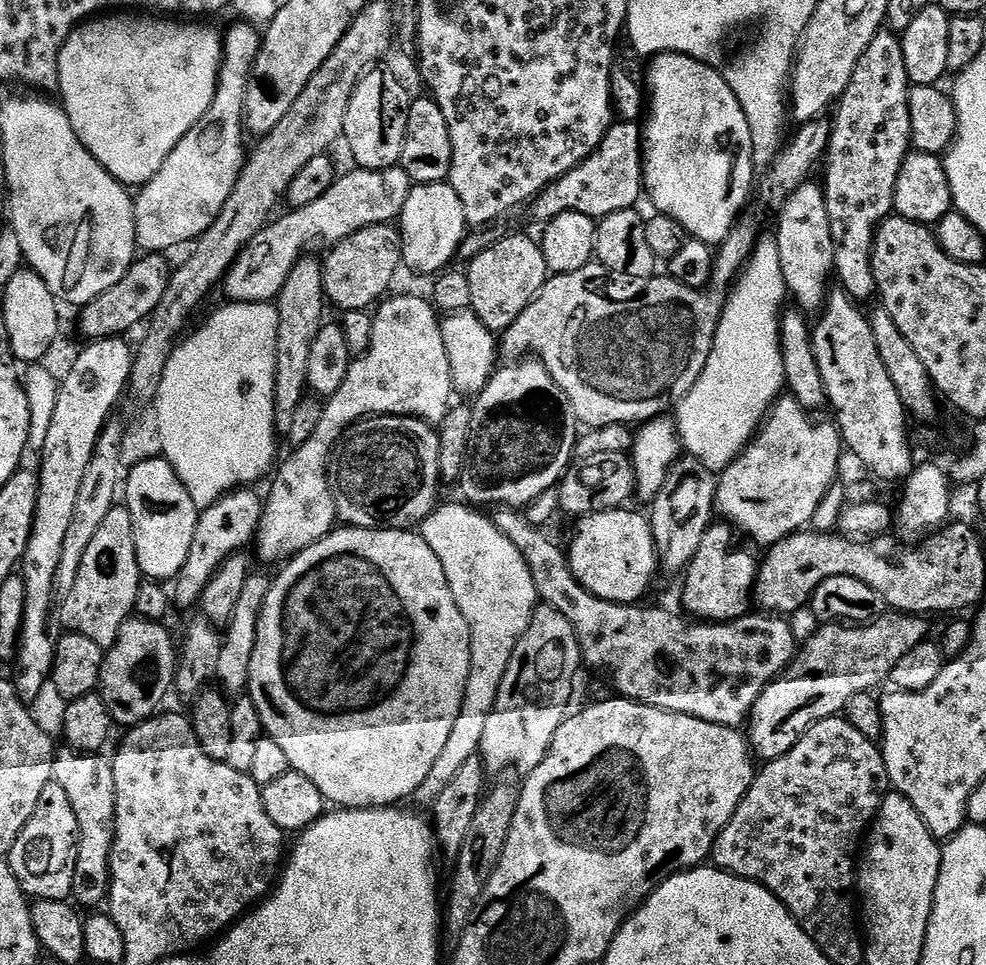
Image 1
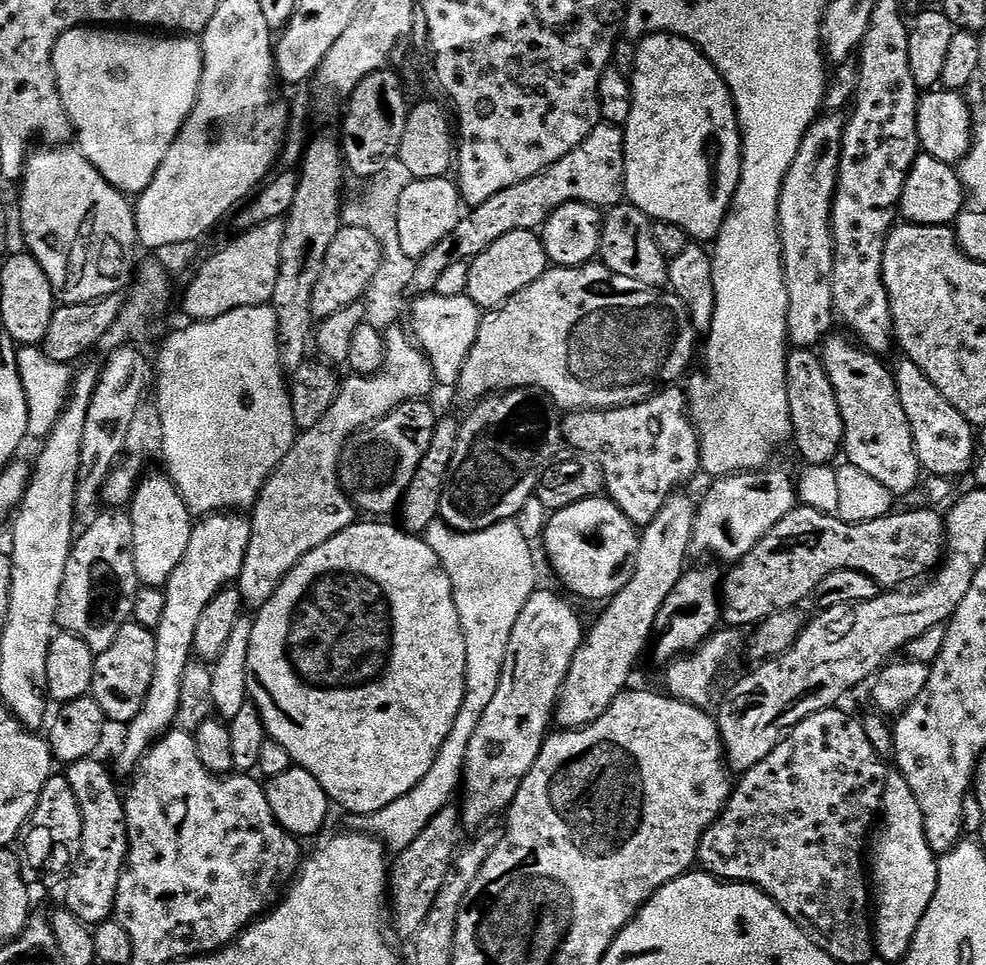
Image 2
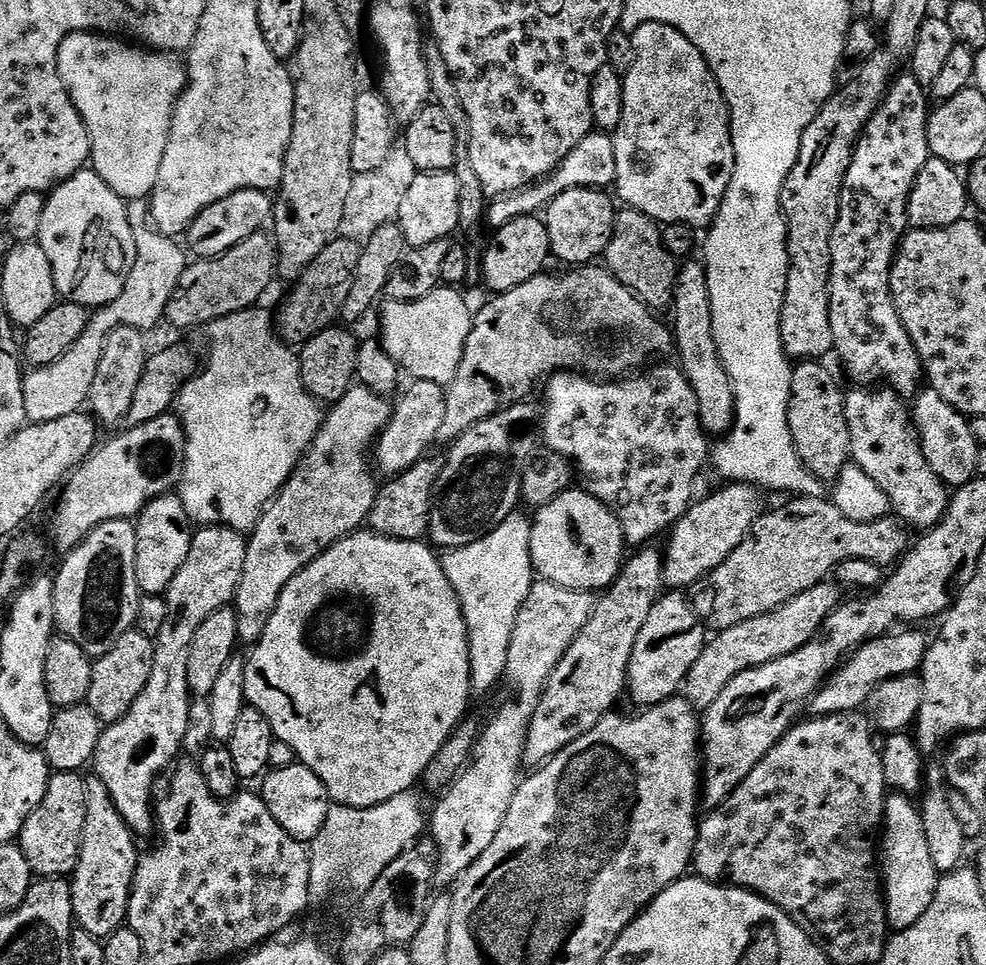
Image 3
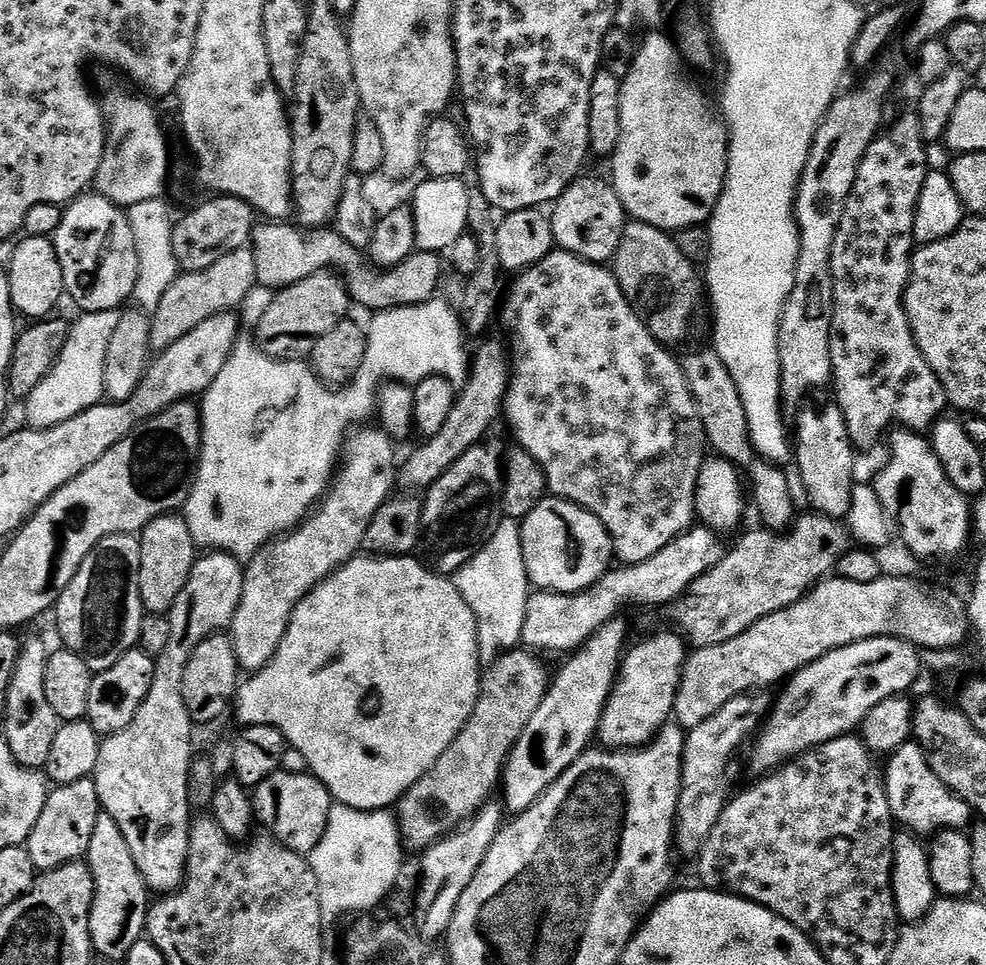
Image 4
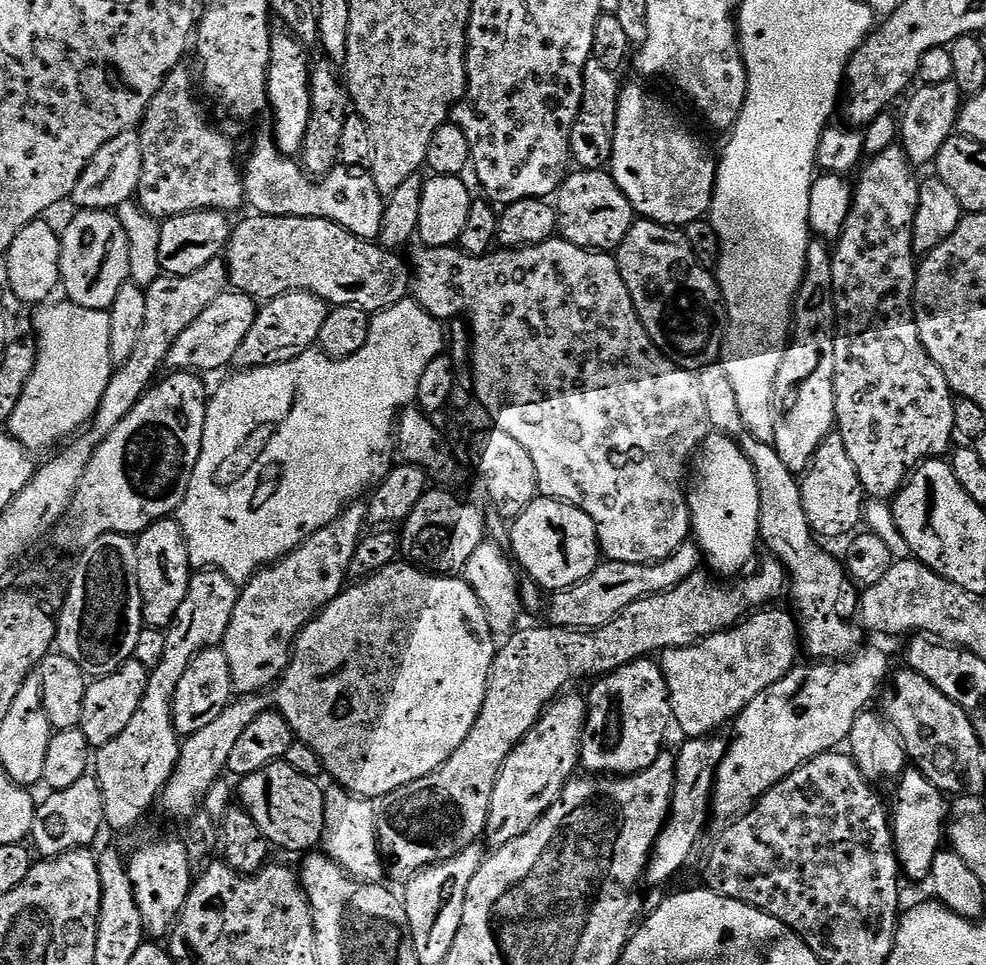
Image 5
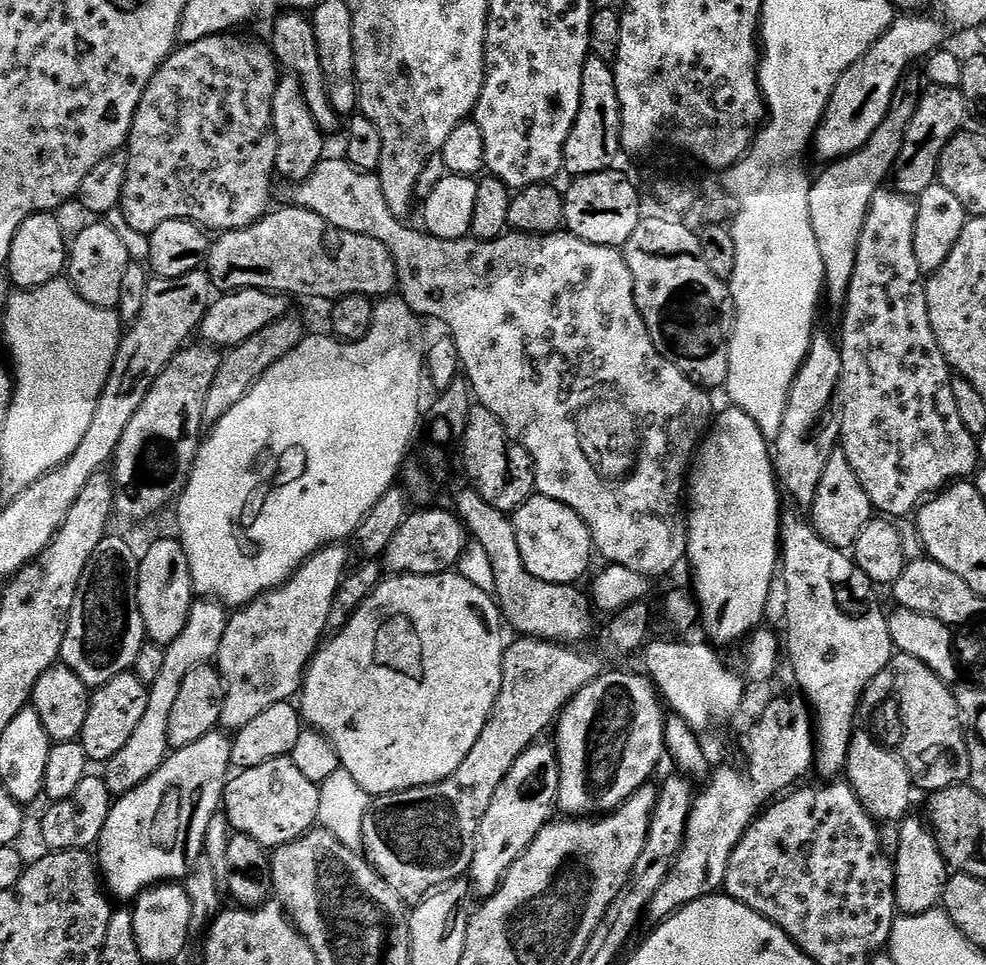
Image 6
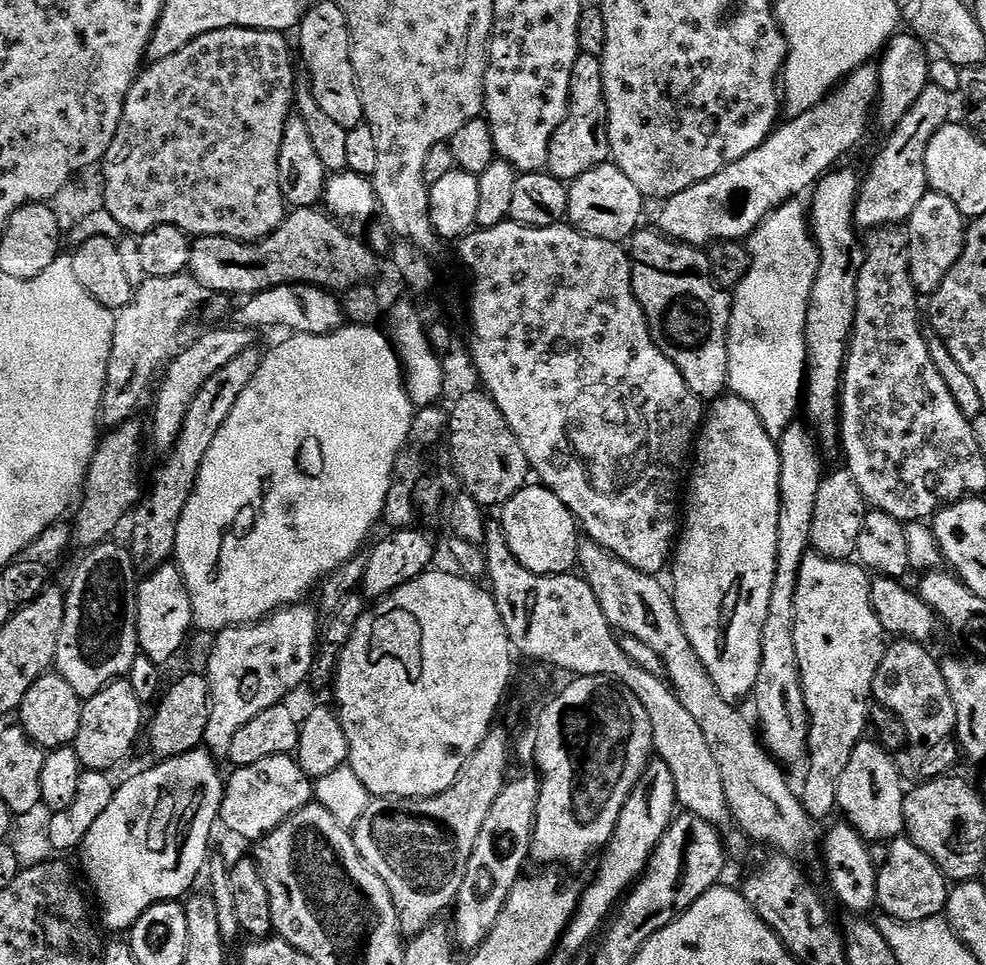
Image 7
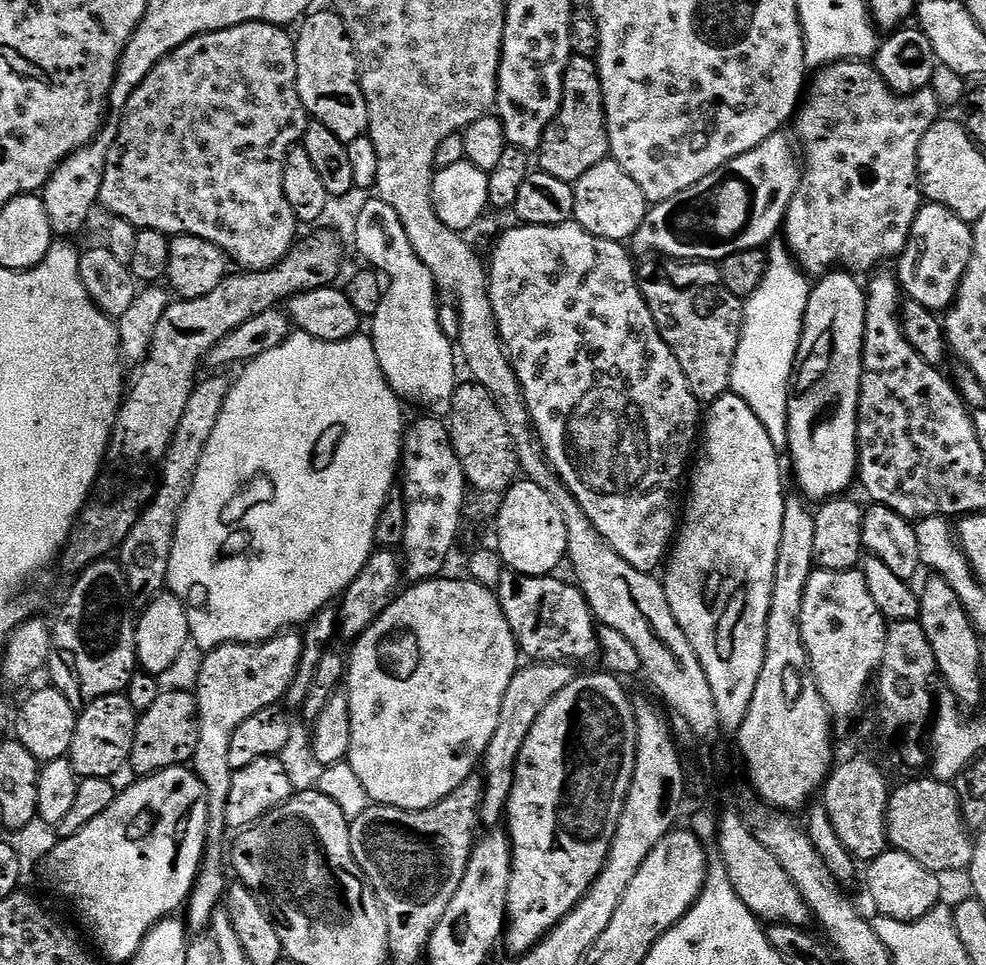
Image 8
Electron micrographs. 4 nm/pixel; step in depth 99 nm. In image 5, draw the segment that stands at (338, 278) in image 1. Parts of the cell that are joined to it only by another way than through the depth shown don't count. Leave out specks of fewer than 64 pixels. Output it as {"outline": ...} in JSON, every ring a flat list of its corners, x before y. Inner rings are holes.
{"outline":[[287,292,275,296,257,311,254,326,250,326,250,334,242,338,242,346,238,346,238,354,234,354,232,364,240,370,278,366,313,351,329,311,328,301,313,292]]}

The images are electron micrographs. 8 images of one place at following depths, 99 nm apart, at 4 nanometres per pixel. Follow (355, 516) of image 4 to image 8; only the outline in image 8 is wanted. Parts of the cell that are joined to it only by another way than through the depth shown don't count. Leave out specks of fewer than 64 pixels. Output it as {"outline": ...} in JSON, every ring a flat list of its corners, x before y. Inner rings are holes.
{"outline":[[289,630,279,636,263,640,260,644,223,644,211,649,208,656,200,664,200,677,196,680,194,695,198,702,200,714,200,729,198,730,198,750,194,754,191,767,196,776,206,786,208,795,208,842,204,849,204,863,200,866,200,874,192,888,192,895,186,901,186,923,189,929,207,929,212,923,212,915,216,908,221,907,226,896,226,840,224,832,228,828,226,822,226,802,230,798,230,782,232,767,230,766,230,738,234,738,234,730,246,722,258,710,266,710,266,706,279,704,288,695,288,687,294,682,294,674,298,674,298,662,302,658,302,639,295,631]]}

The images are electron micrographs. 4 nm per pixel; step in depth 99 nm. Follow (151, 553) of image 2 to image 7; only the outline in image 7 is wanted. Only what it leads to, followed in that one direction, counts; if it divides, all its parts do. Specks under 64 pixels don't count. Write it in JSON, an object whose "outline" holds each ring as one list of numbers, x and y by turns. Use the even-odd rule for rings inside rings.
{"outline":[[175,563,163,564,139,581,136,589,136,625,141,653,154,663,167,666,183,650,188,640,188,631,194,628,192,599,184,576]]}

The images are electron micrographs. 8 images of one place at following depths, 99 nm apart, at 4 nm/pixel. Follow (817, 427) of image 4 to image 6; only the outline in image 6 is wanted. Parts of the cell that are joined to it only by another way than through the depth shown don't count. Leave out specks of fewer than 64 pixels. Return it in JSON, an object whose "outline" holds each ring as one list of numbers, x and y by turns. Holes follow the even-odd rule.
{"outline":[[843,450,832,452,830,462,826,462,826,470,822,470,822,478,818,482,810,509,812,529,830,546,848,550,855,545,858,534,862,534,862,526,873,519,872,503,870,498,866,498,866,490,862,490,858,474,854,474,854,466,850,466]]}

